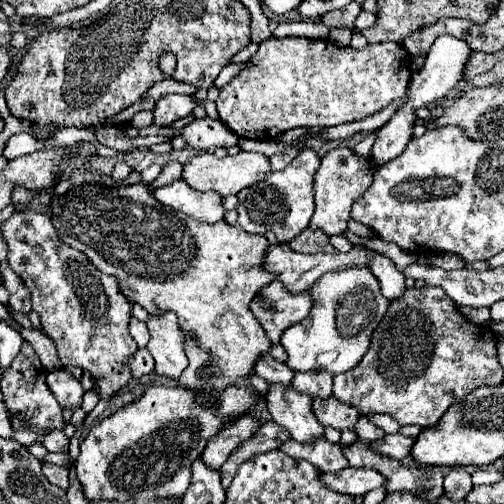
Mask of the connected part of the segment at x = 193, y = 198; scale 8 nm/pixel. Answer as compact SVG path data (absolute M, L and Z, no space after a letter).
M176 180L164 188L154 190L152 194L160 204L170 206L178 212L186 212L188 216L194 216L208 224L224 218L222 198L216 192L198 192L190 188L184 180Z

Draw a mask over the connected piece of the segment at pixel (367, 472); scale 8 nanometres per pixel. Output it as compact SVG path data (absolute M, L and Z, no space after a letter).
M344 468L334 474L320 474L320 480L324 480L326 488L332 488L334 492L340 494L350 494L350 496L364 496L366 492L378 488L384 484L384 478L370 468Z

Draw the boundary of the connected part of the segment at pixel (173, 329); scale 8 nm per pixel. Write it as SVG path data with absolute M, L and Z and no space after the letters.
M162 312L156 316L148 316L146 326L150 330L148 350L156 362L154 372L160 376L178 378L188 360L184 354L184 334L180 330L176 314Z

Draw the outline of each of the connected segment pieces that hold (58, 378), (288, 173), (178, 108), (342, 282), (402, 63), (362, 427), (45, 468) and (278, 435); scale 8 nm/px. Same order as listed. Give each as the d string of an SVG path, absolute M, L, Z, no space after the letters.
M52 370L52 372L48 372L46 382L48 382L48 388L52 390L52 394L56 396L56 400L60 402L62 408L70 408L70 410L80 408L84 388L70 372Z
M304 149L282 172L272 172L258 186L244 188L238 192L238 224L250 234L264 234L272 230L278 242L290 242L296 234L300 234L314 212L314 174L320 166L320 158L312 149Z
M168 94L158 100L154 108L154 124L156 126L170 126L178 118L186 118L192 114L197 106L191 96L182 94Z
M346 268L324 274L310 292L316 306L300 324L286 328L280 340L288 354L288 368L294 372L330 372L332 376L352 370L364 358L364 352L368 352L372 332L390 302L380 294L380 284L368 268Z
M270 36L268 40L264 40L264 44L258 46L258 52L248 60L248 66L244 70L240 70L240 74L236 78L232 78L226 86L220 88L220 96L216 100L218 106L218 114L220 120L238 136L242 138L260 138L266 136L268 140L276 138L278 134L296 128L296 126L306 126L306 128L322 128L322 126L336 126L336 124L346 124L346 122L356 122L356 120L364 120L366 116L372 116L376 112L380 112L382 108L386 108L390 102L398 100L404 96L408 84L410 84L410 56L408 52L402 48L402 44L392 44L392 42L384 42L384 44L368 44L362 50L354 50L350 46L338 46L332 44L332 40L308 40L308 38L298 38L298 36L286 36L286 38L276 38Z
M360 416L360 422L356 424L356 434L358 434L358 438L362 438L366 442L374 442L374 440L382 438L382 429L370 424L366 416Z
M42 464L42 472L58 488L62 488L62 490L68 488L68 470L66 468L60 468L56 464Z
M266 422L264 426L258 428L258 432L248 438L244 444L240 444L230 456L228 460L222 464L220 468L220 476L222 476L222 484L224 490L228 490L228 484L232 482L232 476L236 476L240 464L244 464L244 460L250 460L252 456L258 456L262 452L270 452L280 448L280 444L288 442L290 434L280 428L276 422Z

